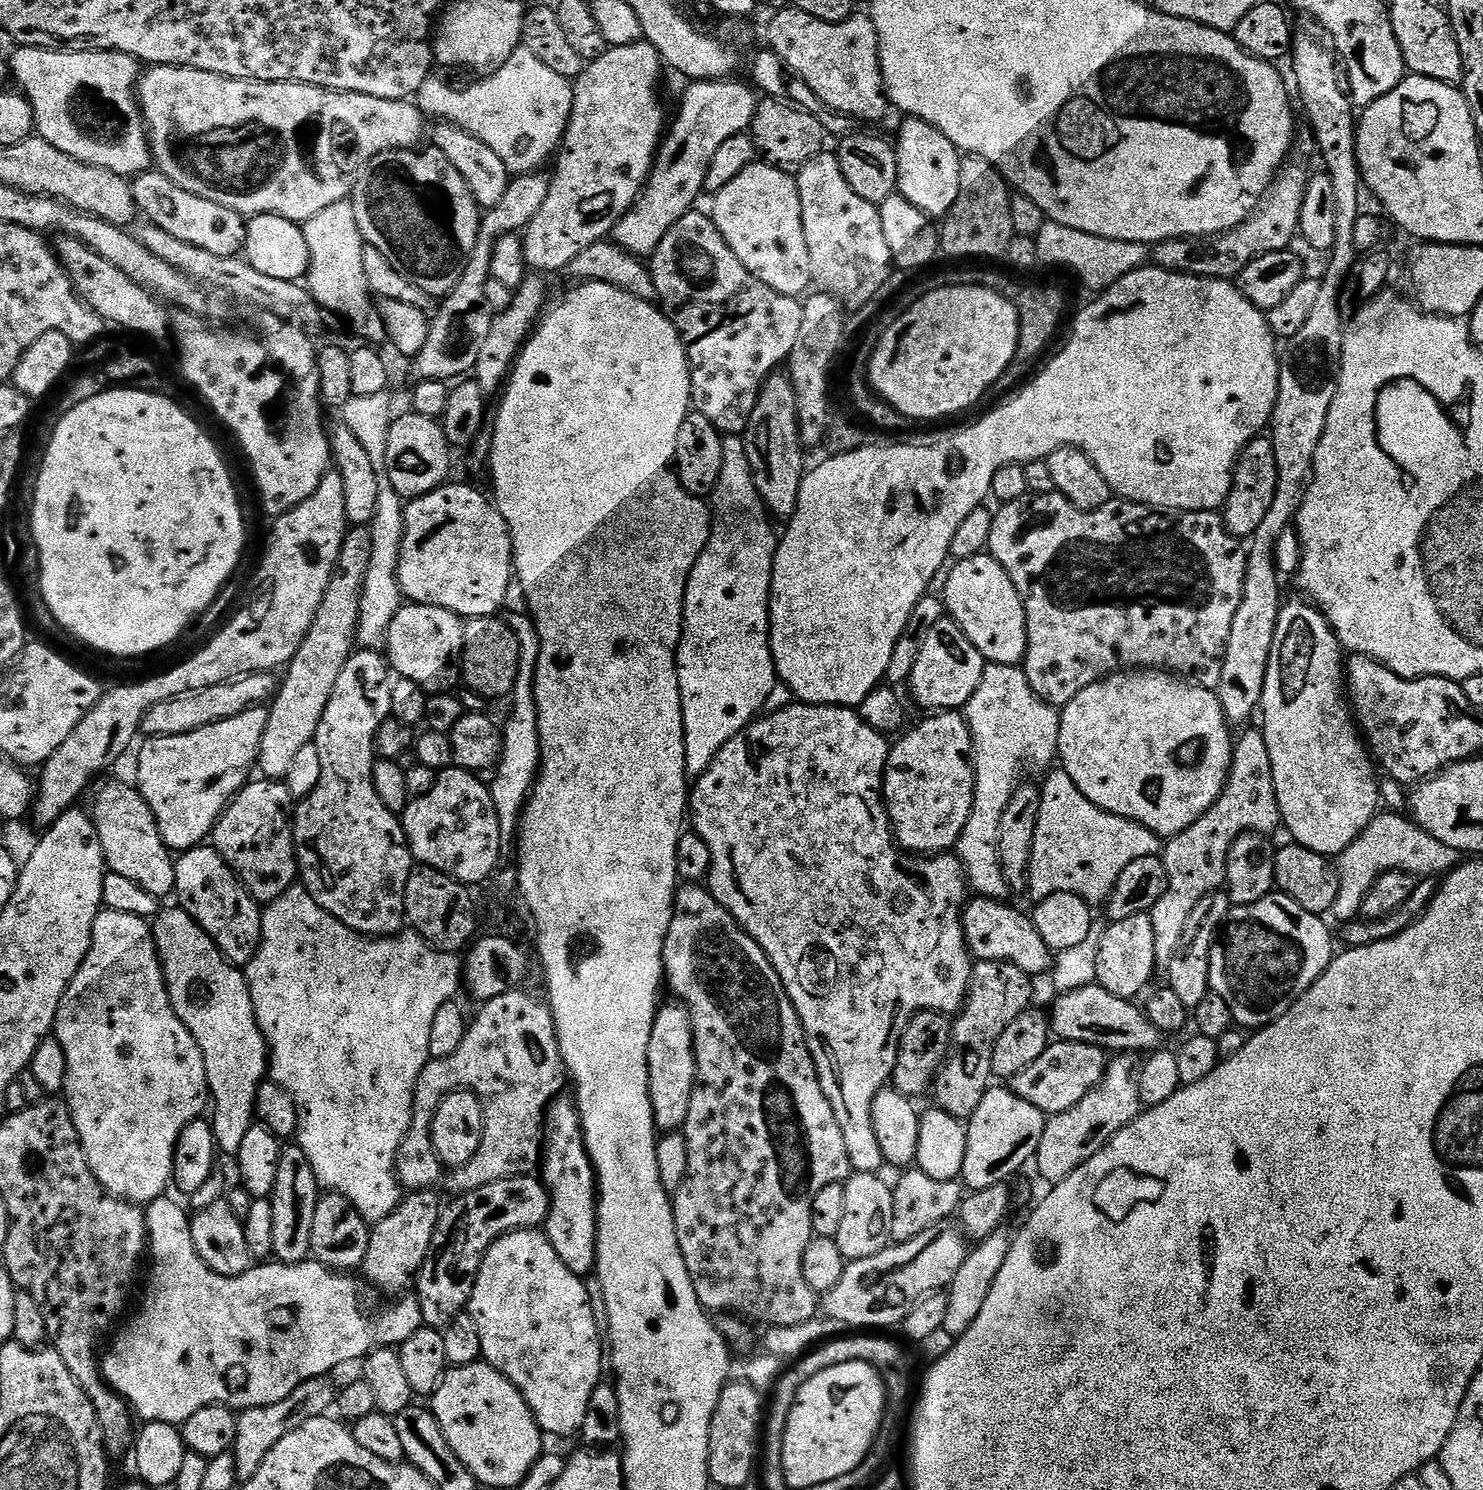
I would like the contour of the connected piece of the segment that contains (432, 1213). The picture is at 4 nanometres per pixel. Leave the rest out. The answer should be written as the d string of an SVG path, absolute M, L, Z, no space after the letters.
M416 1190L407 1195L400 1207L385 1220L373 1223L370 1228L370 1246L366 1246L366 1258L362 1273L380 1292L404 1294L413 1287L420 1268L426 1262L432 1248L434 1230L440 1221L442 1203L432 1190Z

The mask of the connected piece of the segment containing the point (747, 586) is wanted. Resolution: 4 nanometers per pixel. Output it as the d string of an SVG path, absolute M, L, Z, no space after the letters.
M724 436L722 474L710 497L710 511L713 515L712 533L684 591L684 625L676 651L686 770L692 778L702 775L714 762L718 750L765 711L767 698L778 683L768 637L768 600L772 596L772 563L776 557L778 536L772 533L773 521L756 492L750 458L740 436Z

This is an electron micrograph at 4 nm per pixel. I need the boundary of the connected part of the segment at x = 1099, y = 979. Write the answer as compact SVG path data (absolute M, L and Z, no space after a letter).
M1134 914L1134 918L1114 920L1105 927L1102 942L1098 946L1095 983L1118 998L1132 1000L1151 982L1152 974L1156 974L1157 970L1151 915Z

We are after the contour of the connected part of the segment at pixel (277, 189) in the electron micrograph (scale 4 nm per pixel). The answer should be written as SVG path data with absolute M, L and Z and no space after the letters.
M149 67L138 81L138 103L148 129L148 145L152 147L155 171L161 172L174 186L190 194L198 194L198 198L210 198L210 202L218 202L218 206L226 206L245 218L281 216L301 226L310 218L314 218L314 214L338 202L348 200L352 188L356 185L356 179L375 156L381 156L384 152L407 152L415 149L421 143L419 140L423 136L425 139L426 136L426 128L424 132L426 117L411 99L391 100L374 98L370 94L331 92L329 88L319 88L309 84L267 84L261 80L235 80L193 68Z

